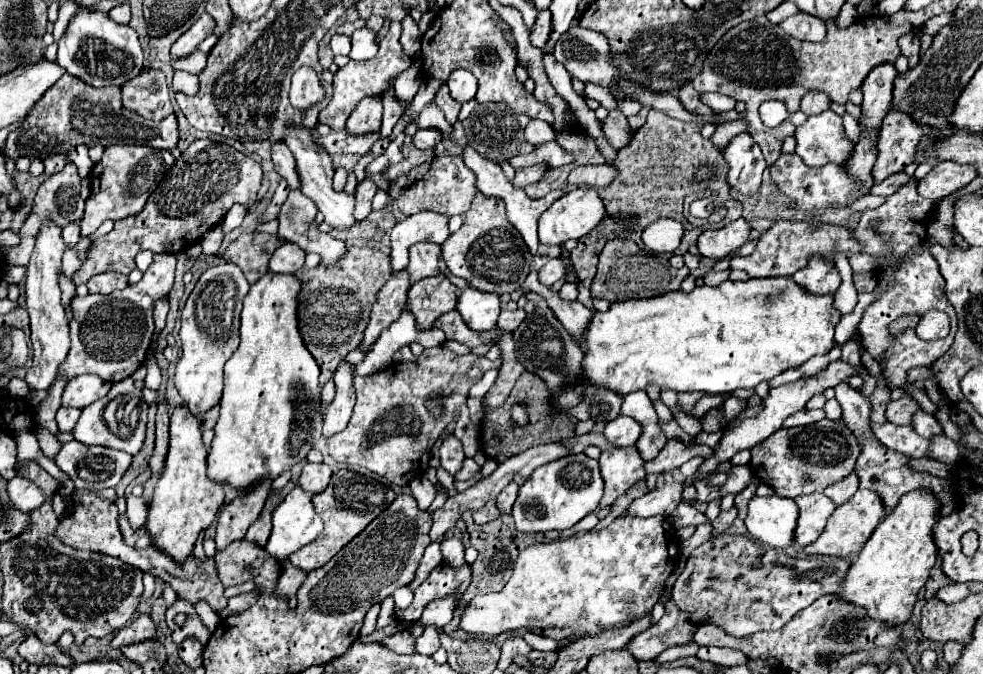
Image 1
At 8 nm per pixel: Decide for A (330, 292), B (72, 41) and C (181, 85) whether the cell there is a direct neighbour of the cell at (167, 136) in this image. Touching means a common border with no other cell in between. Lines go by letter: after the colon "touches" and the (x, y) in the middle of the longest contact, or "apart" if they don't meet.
A: apart
B: touches (91, 84)
C: apart

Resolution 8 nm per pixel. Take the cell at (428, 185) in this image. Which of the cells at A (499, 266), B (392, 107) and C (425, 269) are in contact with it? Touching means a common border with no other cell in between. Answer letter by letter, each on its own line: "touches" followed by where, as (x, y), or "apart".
A: touches (470, 203)
B: apart
C: apart

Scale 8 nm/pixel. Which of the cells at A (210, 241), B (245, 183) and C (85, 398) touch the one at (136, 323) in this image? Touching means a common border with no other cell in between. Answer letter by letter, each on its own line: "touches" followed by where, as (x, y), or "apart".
A: apart
B: touches (165, 253)
C: touches (92, 374)

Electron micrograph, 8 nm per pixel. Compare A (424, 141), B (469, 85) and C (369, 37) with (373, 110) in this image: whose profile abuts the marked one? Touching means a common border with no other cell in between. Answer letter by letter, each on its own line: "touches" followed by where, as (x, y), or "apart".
A: apart
B: apart
C: apart

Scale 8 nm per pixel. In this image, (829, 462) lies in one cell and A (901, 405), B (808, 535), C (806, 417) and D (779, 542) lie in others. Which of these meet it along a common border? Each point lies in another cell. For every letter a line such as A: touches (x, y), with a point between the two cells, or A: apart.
A: apart
B: touches (807, 494)
C: touches (803, 425)
D: touches (784, 496)

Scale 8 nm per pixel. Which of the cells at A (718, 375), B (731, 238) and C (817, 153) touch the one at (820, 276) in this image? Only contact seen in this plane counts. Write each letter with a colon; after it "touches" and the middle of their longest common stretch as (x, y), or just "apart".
A: touches (810, 291)
B: apart
C: apart

